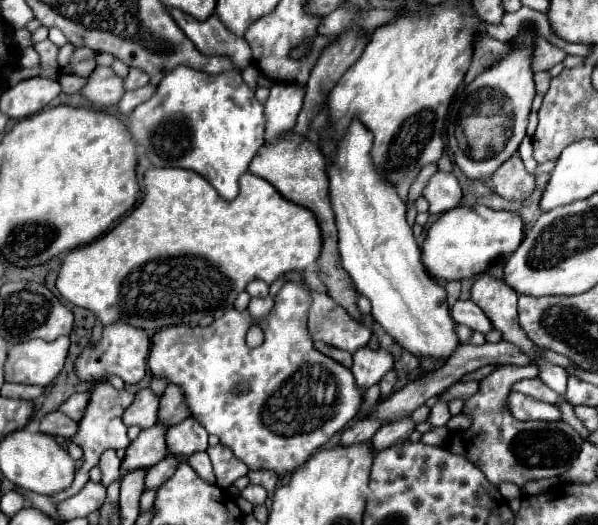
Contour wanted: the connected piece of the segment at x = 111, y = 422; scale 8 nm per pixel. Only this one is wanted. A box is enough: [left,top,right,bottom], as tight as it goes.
[52,383,134,505]

